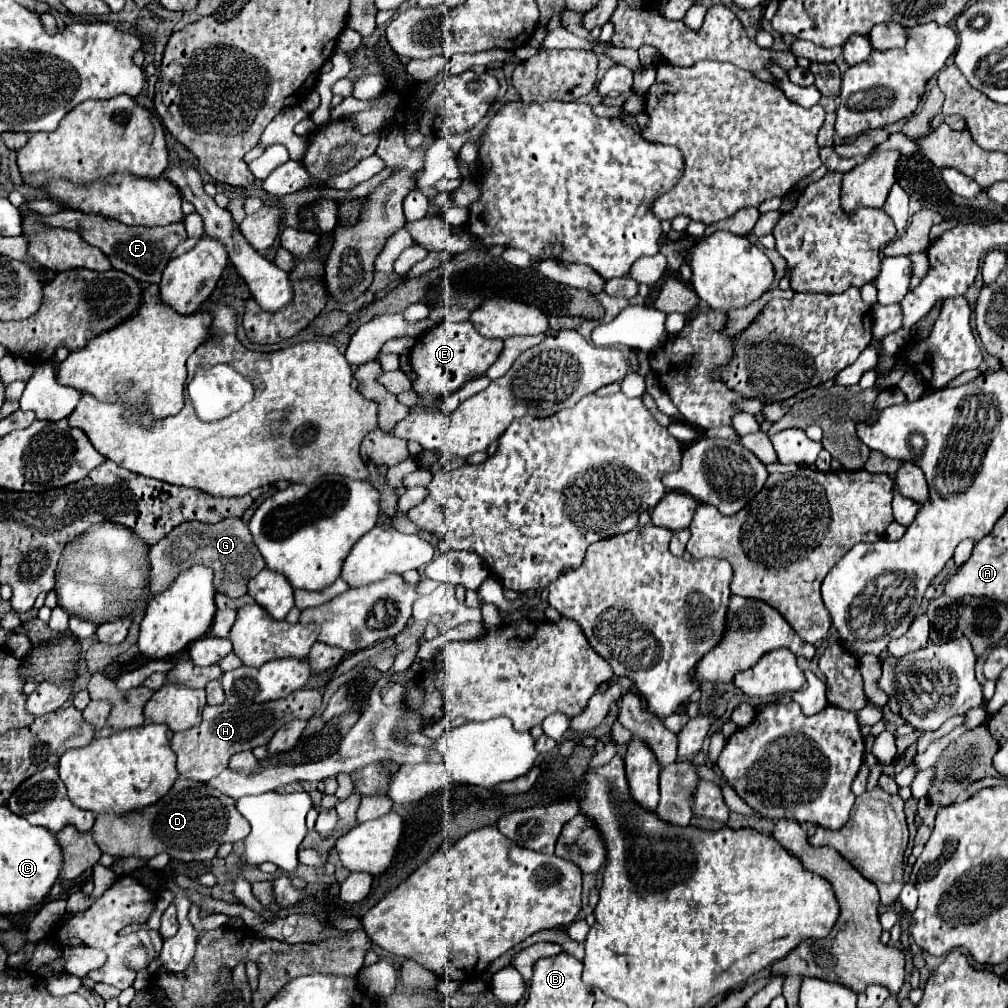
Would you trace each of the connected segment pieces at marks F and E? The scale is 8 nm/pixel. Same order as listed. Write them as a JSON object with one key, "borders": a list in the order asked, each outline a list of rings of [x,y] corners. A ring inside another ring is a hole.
{"borders":[[[[61,210],[59,214],[45,216],[43,220],[49,226],[77,230],[79,236],[85,242],[103,250],[103,254],[111,260],[113,268],[119,268],[119,270],[127,272],[129,276],[135,276],[141,282],[153,282],[153,284],[161,282],[163,266],[169,262],[171,252],[179,246],[179,240],[183,240],[183,236],[187,236],[183,222],[157,226],[157,228],[125,226],[125,224],[119,224],[117,220],[113,220],[113,218],[101,216],[101,214],[97,214],[97,216],[95,214],[85,214],[81,210]]],[[[443,320],[431,332],[423,334],[411,350],[411,366],[417,376],[413,388],[419,394],[431,394],[443,400],[455,390],[459,390],[465,382],[483,376],[487,368],[497,360],[501,350],[503,350],[501,340],[481,336],[471,322]]]]}

